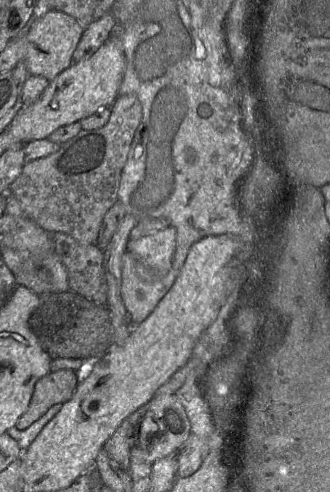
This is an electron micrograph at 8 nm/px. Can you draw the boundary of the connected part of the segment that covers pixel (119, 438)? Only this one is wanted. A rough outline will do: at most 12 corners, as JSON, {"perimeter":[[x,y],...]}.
{"perimeter":[[148,404],[128,416],[103,451],[129,472],[135,425]]}

